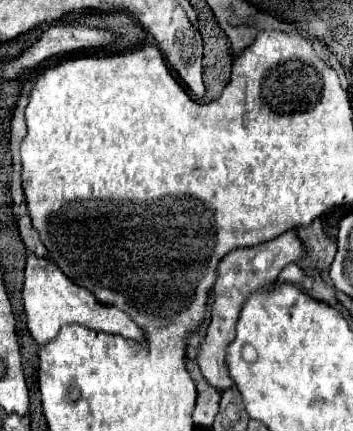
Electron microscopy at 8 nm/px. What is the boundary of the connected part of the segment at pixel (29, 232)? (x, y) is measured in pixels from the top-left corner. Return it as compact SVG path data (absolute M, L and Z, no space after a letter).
M25 214L21 220L19 220L19 234L21 234L21 240L25 244L25 248L29 252L33 252L35 256L39 258L45 258L47 256L47 248L41 244L39 240L39 234L35 232L35 228L31 226L31 218Z

